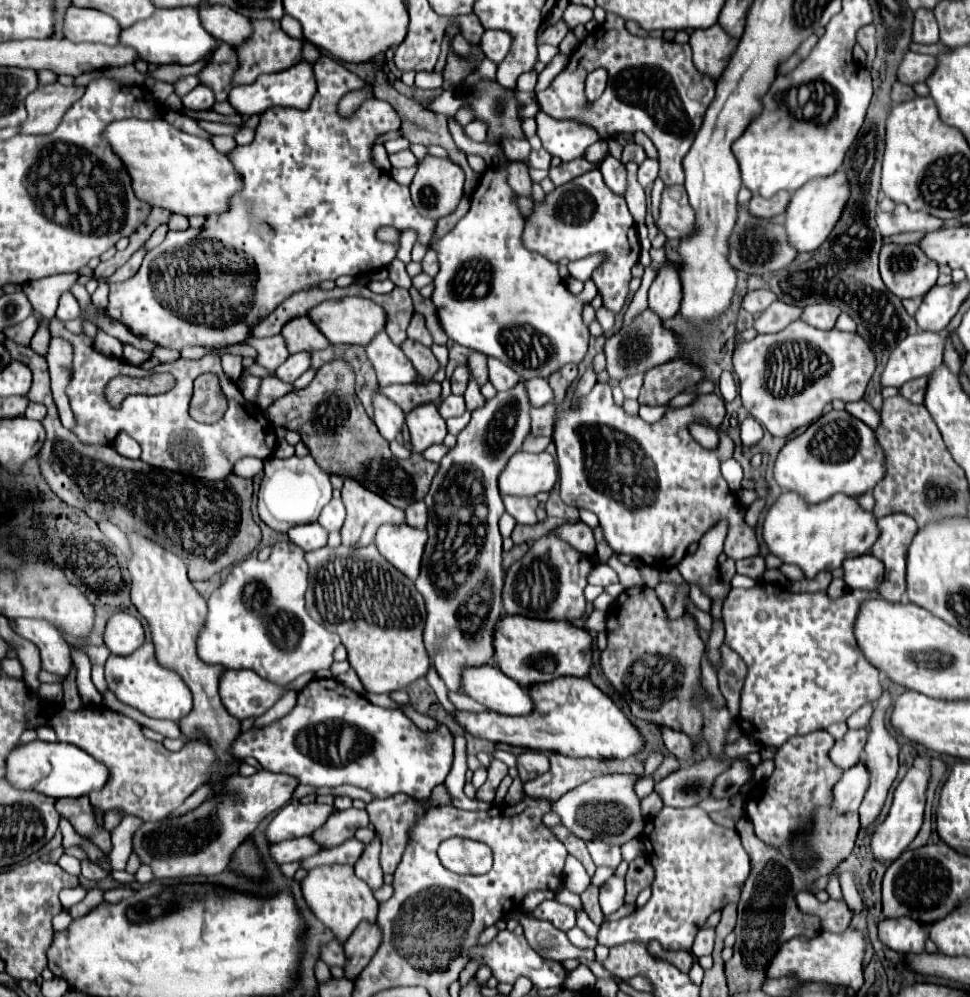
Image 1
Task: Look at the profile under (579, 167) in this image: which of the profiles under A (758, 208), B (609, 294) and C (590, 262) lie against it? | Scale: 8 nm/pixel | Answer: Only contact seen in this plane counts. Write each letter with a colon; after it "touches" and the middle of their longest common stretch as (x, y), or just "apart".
A: apart
B: touches (576, 177)
C: apart

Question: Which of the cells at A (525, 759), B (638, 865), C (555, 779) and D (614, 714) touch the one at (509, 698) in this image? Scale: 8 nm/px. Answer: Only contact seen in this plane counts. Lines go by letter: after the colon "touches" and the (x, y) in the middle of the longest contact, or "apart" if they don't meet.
A: apart
B: apart
C: apart
D: touches (516, 715)

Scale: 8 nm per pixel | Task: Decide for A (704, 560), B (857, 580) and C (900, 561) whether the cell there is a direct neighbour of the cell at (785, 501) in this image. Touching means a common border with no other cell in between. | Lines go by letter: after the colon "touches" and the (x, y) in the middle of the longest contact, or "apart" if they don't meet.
A: apart
B: touches (854, 557)
C: touches (878, 536)

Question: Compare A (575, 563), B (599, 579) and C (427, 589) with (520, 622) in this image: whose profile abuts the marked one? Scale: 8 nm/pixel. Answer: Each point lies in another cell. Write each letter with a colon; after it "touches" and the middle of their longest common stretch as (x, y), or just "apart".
A: touches (538, 619)
B: apart
C: touches (492, 638)

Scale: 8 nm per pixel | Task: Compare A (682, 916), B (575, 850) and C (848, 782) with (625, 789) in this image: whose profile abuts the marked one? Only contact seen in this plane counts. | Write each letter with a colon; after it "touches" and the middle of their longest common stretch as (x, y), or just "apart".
A: touches (644, 828)
B: touches (572, 832)
C: apart

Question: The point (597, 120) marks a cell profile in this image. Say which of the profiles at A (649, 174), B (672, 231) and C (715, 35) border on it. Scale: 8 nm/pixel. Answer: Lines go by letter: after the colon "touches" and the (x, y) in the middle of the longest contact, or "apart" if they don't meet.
A: touches (659, 167)
B: touches (674, 185)
C: touches (697, 67)

